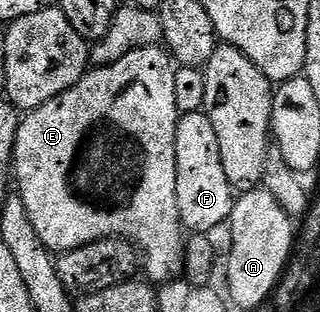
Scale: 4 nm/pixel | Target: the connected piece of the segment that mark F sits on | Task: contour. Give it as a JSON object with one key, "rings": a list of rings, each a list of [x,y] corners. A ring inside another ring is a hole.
{"rings":[[[204,112],[185,113],[177,120],[174,135],[176,156],[176,202],[181,226],[193,234],[211,234],[225,224],[232,215],[234,187],[222,171],[220,152],[214,127]]]}

